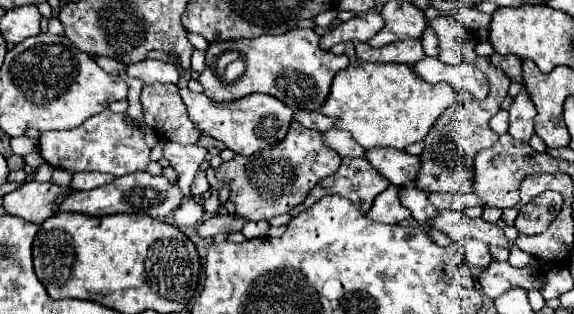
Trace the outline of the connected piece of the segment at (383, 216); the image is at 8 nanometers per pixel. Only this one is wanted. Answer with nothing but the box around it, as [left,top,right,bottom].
[367,185,411,223]

